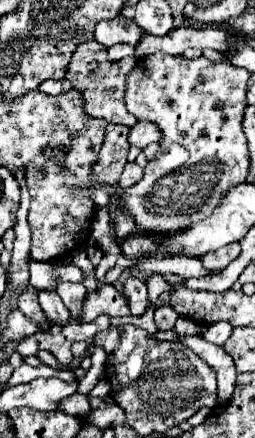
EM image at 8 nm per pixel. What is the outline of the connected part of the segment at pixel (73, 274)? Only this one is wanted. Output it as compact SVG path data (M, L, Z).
M30 261L30 275L32 275L32 285L36 289L50 289L50 285L62 283L62 281L74 281L74 283L82 283L84 281L84 273L78 265L68 263L68 265L54 265L54 263L36 263Z

